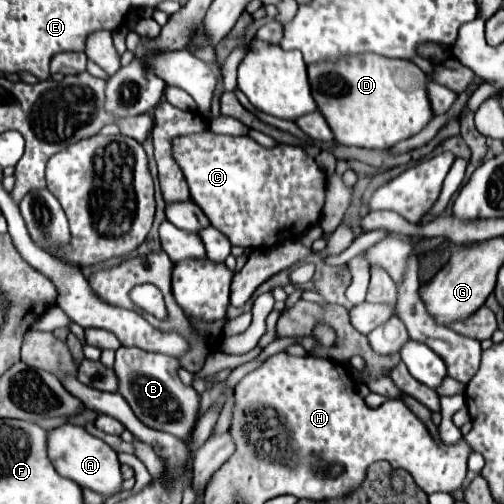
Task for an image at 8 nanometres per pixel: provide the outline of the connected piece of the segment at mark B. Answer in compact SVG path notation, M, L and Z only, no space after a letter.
M121 346L115 350L115 374L119 380L119 394L129 402L133 414L149 428L187 438L195 426L199 412L199 394L179 380L181 362L177 358L147 352L141 348Z

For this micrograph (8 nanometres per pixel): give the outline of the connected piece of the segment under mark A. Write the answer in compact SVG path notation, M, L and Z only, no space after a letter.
M63 424L59 428L53 428L47 432L47 454L55 470L75 480L83 488L91 488L97 494L103 494L105 498L115 496L121 492L121 466L117 462L117 452L107 446L103 440L89 434L85 428L75 424Z

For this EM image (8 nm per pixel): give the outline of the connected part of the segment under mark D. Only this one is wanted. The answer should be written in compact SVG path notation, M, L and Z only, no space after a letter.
M379 54L345 56L337 62L317 62L307 66L309 84L317 110L329 122L335 142L359 148L391 148L415 136L431 120L425 72L409 60L381 58Z

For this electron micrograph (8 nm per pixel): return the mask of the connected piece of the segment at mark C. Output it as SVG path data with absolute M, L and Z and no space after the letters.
M205 130L201 134L191 134L191 136L181 136L173 140L173 158L177 160L177 164L181 166L185 180L189 184L189 192L191 192L191 200L205 212L205 216L209 218L211 226L215 226L219 232L223 232L229 242L233 246L241 246L241 248L263 248L263 246L275 246L277 242L283 242L285 238L299 238L303 236L303 232L307 228L311 228L311 224L315 224L321 218L321 210L325 204L325 172L319 168L317 172L317 164L311 156L307 156L299 146L287 146L287 144L279 144L275 148L263 148L259 146L253 138L249 136L217 136L211 130Z

